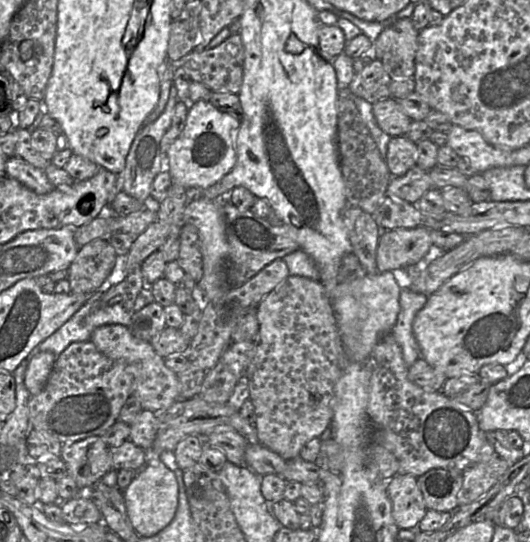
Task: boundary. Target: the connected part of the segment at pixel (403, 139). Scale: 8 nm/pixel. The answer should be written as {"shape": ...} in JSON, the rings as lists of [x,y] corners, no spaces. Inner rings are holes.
{"shape":[[[406,136],[392,137],[388,144],[386,162],[393,177],[405,175],[417,165],[417,145]]]}

